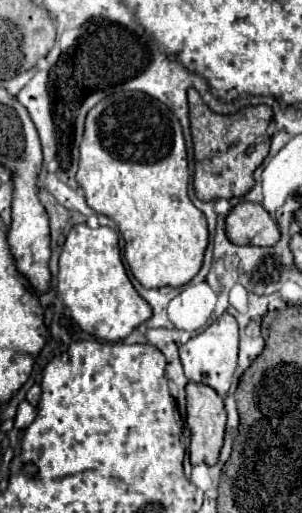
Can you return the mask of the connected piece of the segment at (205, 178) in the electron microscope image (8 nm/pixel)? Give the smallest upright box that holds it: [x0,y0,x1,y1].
[189,87,273,201]

